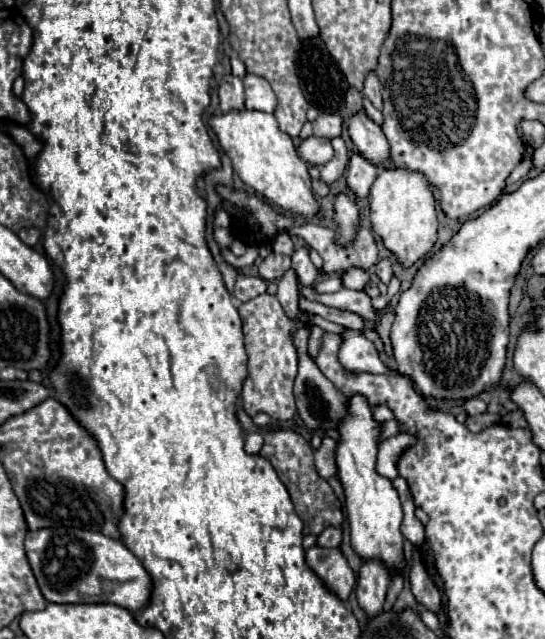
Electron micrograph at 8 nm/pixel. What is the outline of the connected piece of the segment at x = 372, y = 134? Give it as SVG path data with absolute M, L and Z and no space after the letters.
M363 110L353 114L353 118L347 116L345 124L353 144L367 160L377 166L389 166L389 144L379 124L375 124Z

